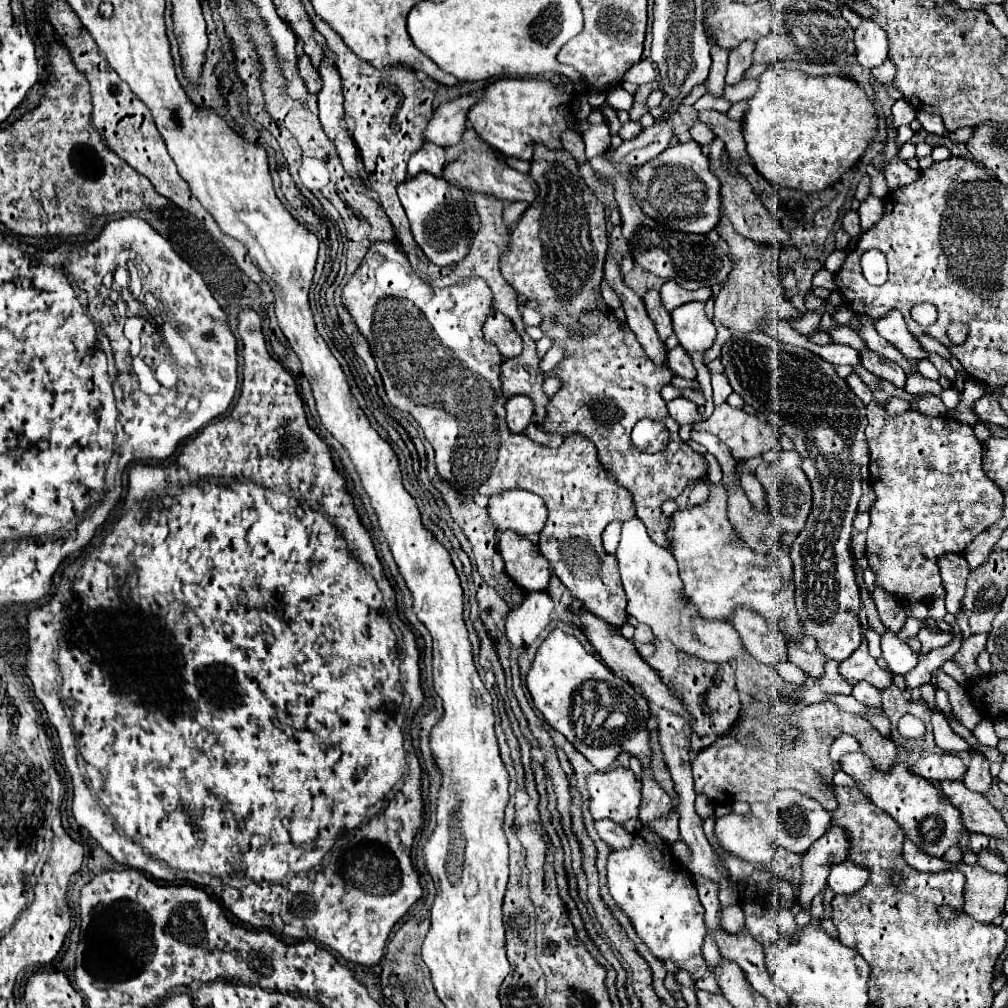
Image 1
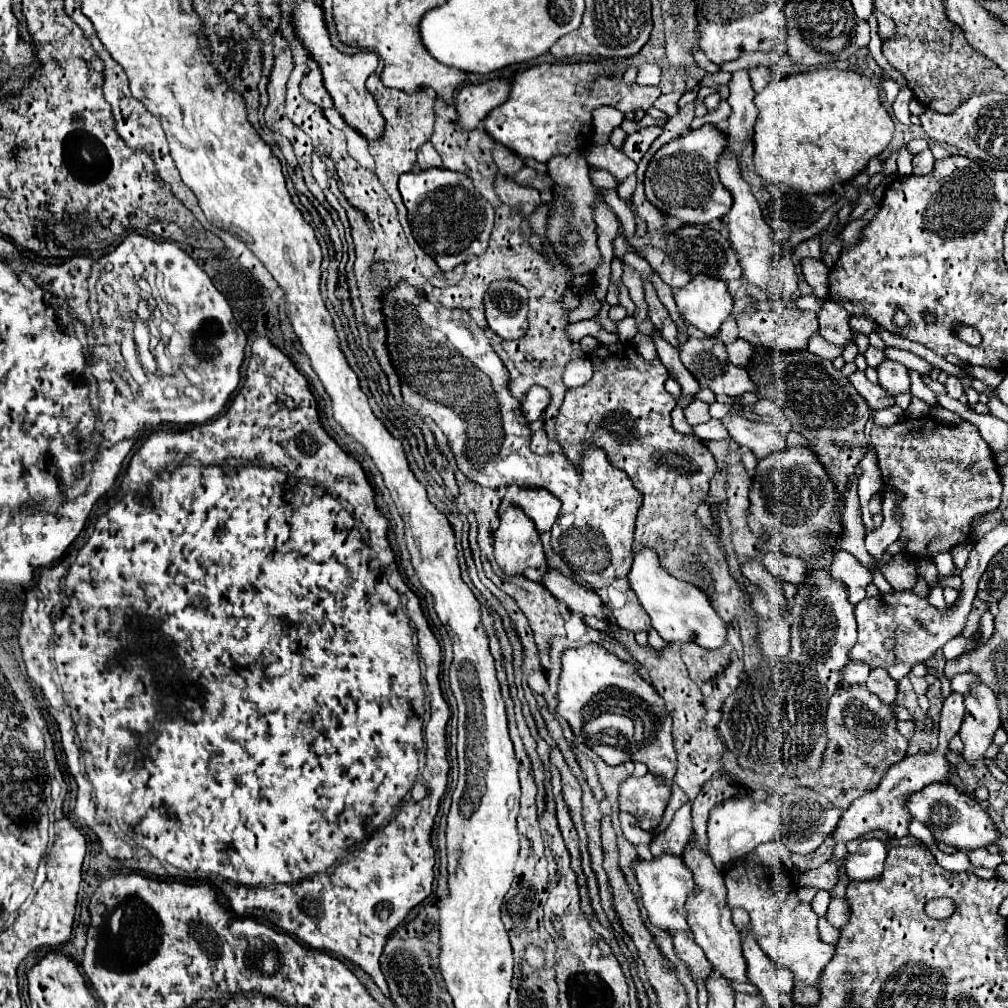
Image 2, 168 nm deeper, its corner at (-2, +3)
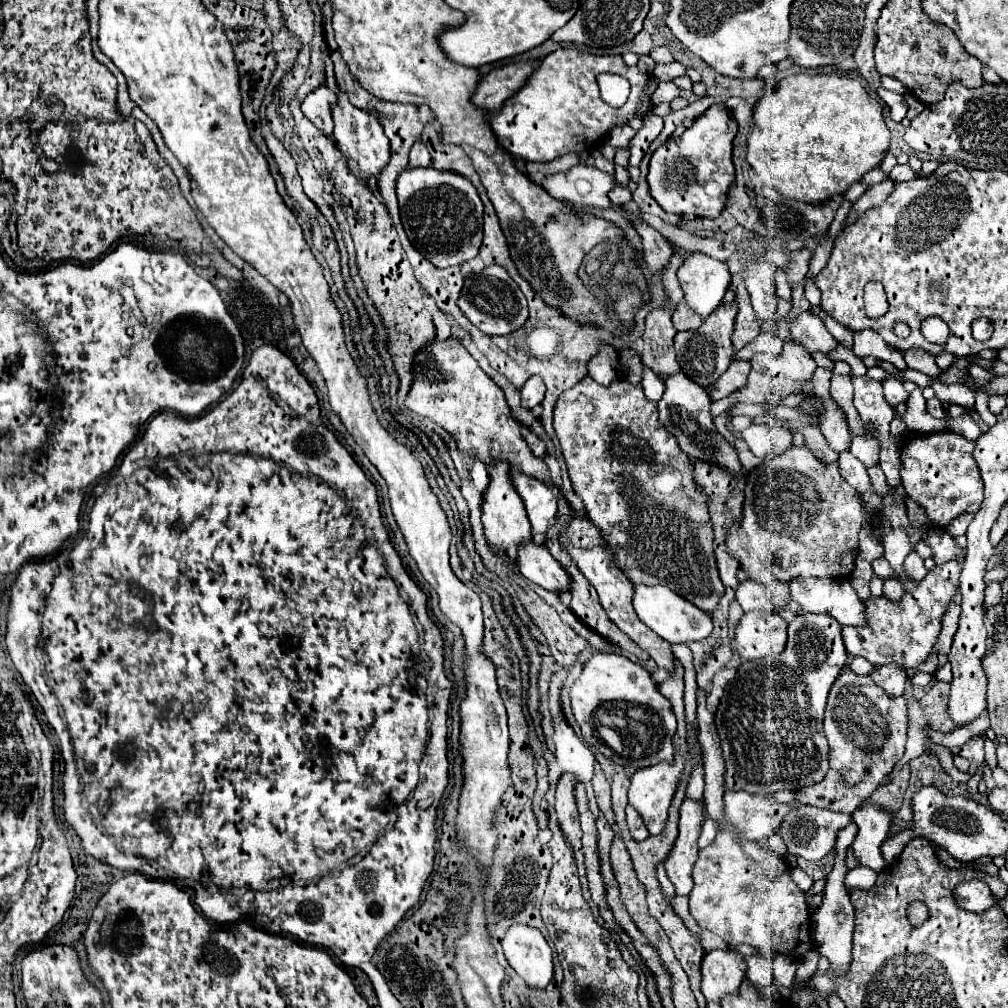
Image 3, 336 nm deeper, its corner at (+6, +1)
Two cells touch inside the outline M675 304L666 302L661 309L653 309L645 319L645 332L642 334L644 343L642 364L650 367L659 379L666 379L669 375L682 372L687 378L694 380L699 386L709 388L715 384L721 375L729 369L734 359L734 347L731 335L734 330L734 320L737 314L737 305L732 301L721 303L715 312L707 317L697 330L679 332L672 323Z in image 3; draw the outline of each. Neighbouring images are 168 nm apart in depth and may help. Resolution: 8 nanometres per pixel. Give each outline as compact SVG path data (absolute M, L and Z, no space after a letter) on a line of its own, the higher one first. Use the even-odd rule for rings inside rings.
M732 301L721 303L715 312L707 317L697 330L679 332L674 337L674 349L680 371L687 378L694 380L699 386L709 388L715 384L721 375L729 369L734 359L734 347L731 335L734 330L734 320L737 314L737 305Z
M666 302L661 309L650 310L644 318L645 332L642 334L644 347L641 361L662 380L680 372L674 349L674 337L677 335L672 323L674 309L675 304Z

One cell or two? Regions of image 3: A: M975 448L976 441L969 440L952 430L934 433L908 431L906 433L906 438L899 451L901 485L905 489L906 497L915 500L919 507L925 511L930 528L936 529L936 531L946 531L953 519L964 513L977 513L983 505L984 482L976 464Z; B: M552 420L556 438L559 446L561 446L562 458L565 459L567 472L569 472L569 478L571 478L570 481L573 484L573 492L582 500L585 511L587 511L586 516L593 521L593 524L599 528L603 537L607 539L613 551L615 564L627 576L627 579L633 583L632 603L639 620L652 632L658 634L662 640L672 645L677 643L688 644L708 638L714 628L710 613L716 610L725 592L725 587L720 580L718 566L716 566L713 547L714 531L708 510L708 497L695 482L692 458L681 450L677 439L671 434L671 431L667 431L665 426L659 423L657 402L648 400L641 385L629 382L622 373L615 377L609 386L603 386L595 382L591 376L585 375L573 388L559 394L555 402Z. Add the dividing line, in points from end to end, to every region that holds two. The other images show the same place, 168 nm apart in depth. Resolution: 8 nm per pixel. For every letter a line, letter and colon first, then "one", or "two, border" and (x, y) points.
A: one
B: two, border (633, 583), (667, 585), (676, 593), (688, 599), (696, 607), (709, 614)

